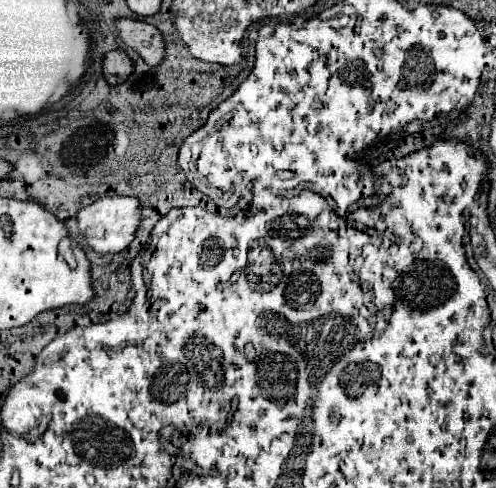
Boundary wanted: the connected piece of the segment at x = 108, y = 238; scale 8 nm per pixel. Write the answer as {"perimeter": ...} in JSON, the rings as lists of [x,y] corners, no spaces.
{"perimeter":[[[100,197],[92,205],[86,205],[78,211],[80,231],[84,231],[88,245],[100,255],[124,251],[136,237],[140,221],[142,221],[142,209],[136,197]]]}

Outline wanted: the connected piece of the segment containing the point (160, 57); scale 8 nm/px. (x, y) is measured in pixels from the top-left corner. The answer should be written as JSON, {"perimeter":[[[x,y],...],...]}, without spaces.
{"perimeter":[[[118,19],[116,27],[120,31],[122,41],[128,47],[132,47],[134,51],[138,51],[140,57],[148,65],[154,67],[164,61],[166,45],[164,45],[162,33],[154,25],[148,25],[144,21],[136,21],[136,19]]]}

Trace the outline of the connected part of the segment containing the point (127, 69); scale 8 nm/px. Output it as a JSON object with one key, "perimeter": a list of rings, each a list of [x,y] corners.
{"perimeter":[[[110,51],[104,57],[104,79],[110,85],[124,83],[134,73],[134,63],[124,51]]]}

